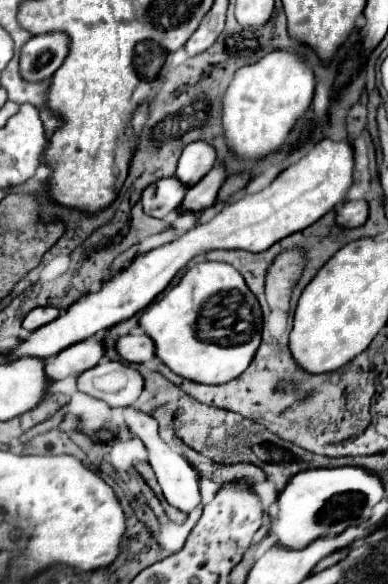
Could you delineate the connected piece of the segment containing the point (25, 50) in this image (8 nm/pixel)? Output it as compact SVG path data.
M51 32L31 38L21 48L19 58L21 78L27 82L41 82L51 78L53 72L57 72L57 68L69 54L67 42L69 40L65 38L63 32Z

